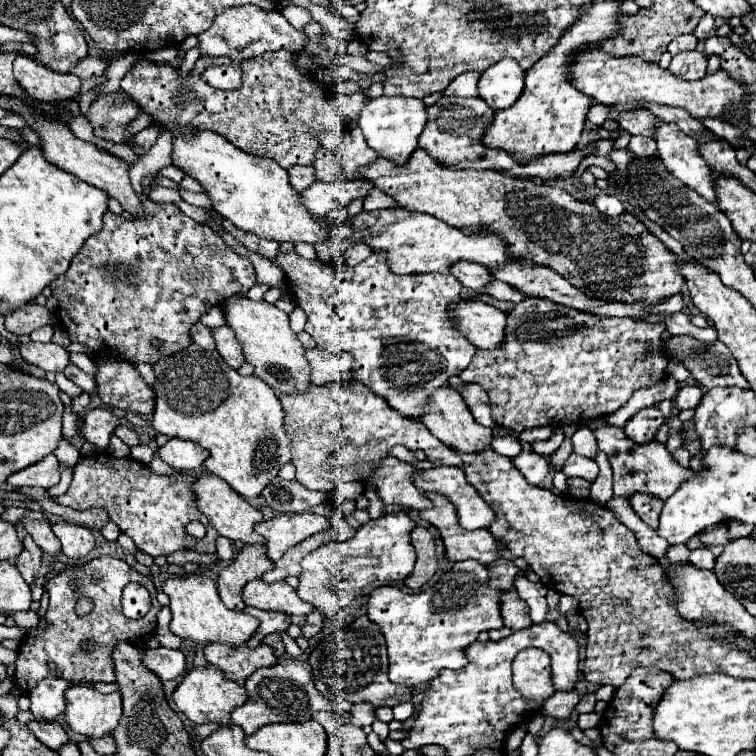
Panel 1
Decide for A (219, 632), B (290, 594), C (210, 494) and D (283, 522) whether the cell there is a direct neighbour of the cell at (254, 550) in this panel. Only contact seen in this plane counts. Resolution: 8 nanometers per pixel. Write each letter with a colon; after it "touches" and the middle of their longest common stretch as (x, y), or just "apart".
A: touches (223, 602)
B: touches (243, 588)
C: touches (255, 543)
D: touches (268, 555)

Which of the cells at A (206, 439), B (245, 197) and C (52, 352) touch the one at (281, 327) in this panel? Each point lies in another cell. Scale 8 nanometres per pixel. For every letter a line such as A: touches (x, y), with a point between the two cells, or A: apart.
A: touches (266, 383)
B: apart
C: apart

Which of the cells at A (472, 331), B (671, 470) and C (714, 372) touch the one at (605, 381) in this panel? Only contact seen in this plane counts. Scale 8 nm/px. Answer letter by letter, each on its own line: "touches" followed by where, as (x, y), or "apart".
A: touches (504, 339)
B: touches (596, 419)
C: touches (666, 350)

